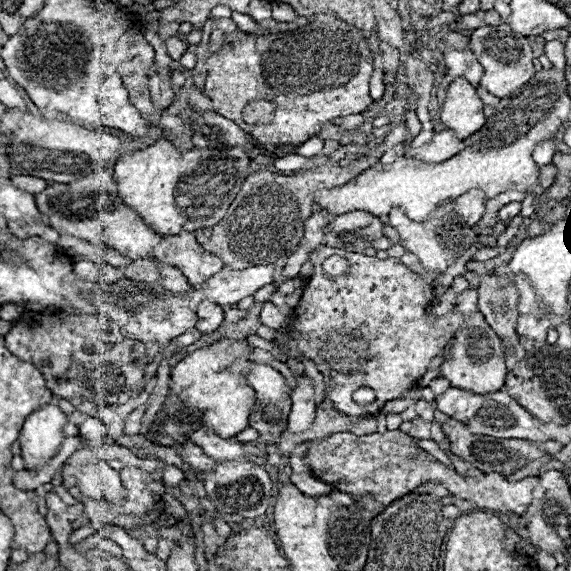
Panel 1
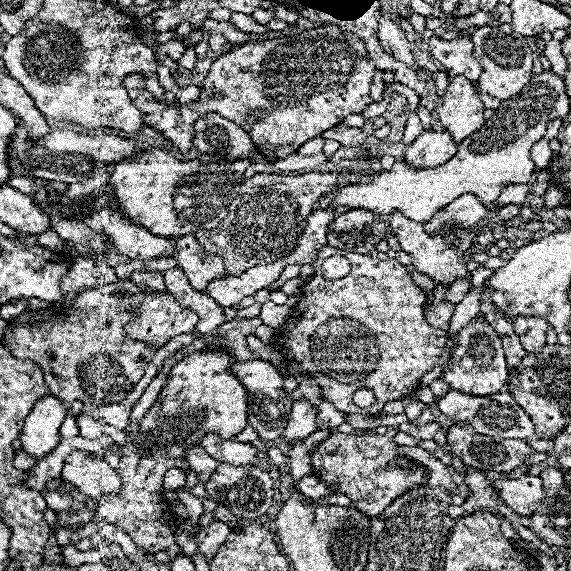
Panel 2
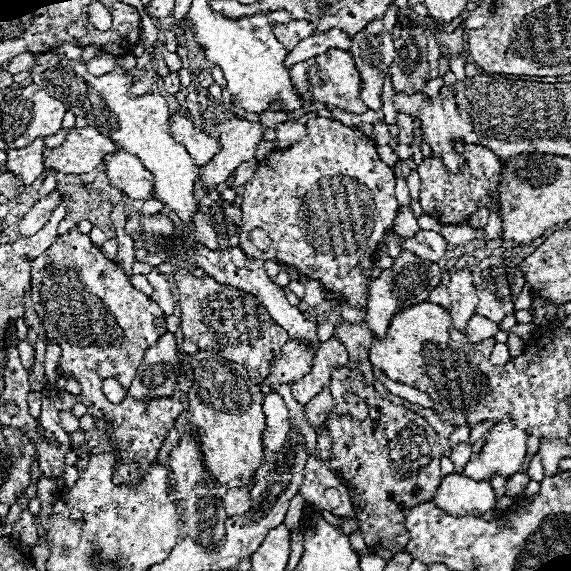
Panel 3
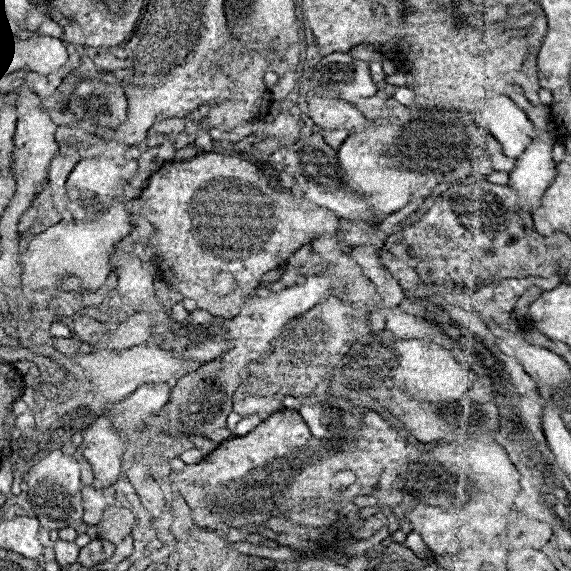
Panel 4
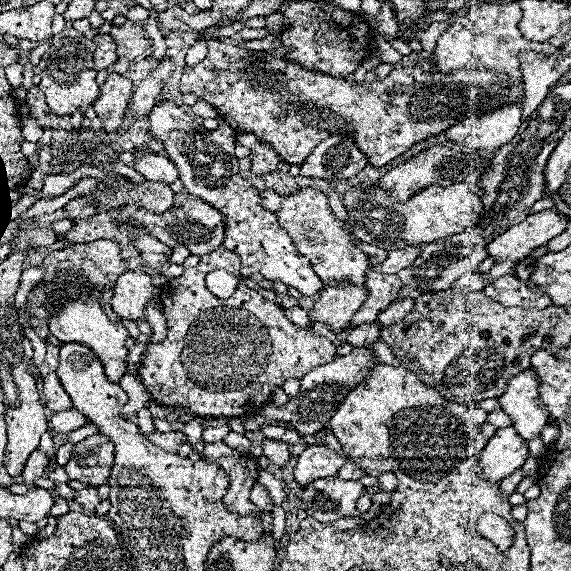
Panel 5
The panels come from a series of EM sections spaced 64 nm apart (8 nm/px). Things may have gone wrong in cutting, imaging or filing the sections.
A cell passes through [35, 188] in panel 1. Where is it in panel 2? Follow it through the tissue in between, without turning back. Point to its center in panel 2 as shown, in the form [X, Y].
[20, 183]

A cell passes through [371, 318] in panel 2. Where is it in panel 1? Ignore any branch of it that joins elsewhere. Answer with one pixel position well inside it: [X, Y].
[373, 327]

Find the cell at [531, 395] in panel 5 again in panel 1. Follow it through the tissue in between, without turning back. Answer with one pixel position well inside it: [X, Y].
[43, 434]

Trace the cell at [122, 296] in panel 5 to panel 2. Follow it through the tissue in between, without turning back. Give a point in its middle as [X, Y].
[441, 258]

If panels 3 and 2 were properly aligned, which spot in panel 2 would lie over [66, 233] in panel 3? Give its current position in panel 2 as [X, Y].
[380, 80]

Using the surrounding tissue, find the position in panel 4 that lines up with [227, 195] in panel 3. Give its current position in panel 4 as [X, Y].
[183, 319]

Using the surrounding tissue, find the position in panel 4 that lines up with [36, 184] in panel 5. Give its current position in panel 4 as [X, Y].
[31, 372]

